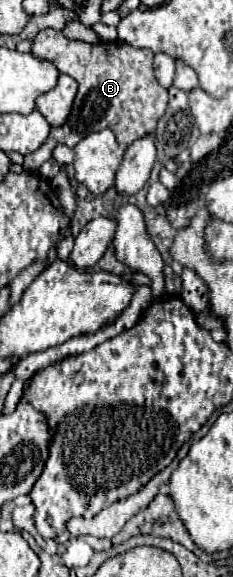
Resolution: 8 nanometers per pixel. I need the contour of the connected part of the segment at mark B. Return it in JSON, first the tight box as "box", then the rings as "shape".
{"box":[23,29,167,173],"shape":[[[43,29],[33,41],[33,53],[53,61],[59,73],[67,73],[77,79],[79,91],[67,123],[59,129],[51,129],[45,143],[37,151],[25,155],[23,169],[27,173],[37,171],[51,157],[57,143],[75,147],[77,141],[101,129],[111,129],[117,143],[121,147],[129,147],[145,133],[153,133],[159,117],[167,109],[167,89],[163,89],[155,79],[151,49],[137,49],[123,41],[113,41],[109,45],[101,41],[97,45],[89,45],[85,41],[71,41],[61,31]]]}

